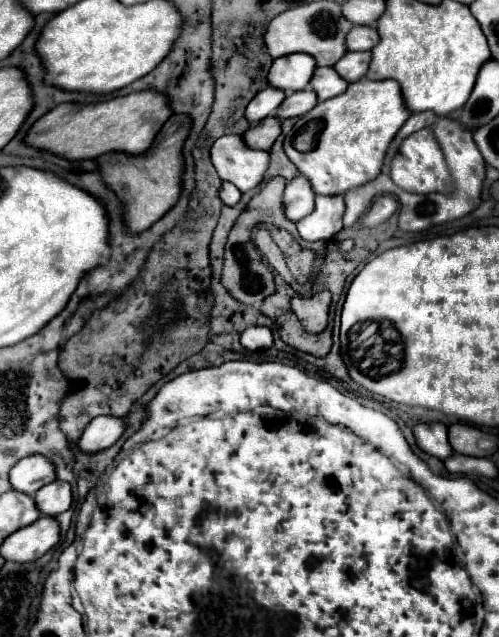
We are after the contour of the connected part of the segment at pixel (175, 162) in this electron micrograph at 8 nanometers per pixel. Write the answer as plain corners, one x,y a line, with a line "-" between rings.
174,114
154,140
152,148
142,154
124,154
112,152
102,158
100,172
102,180
122,198
126,204
126,220
132,232
142,232
160,220
180,198
182,194
182,174
184,174
184,156
182,146
190,134
192,118
186,114

